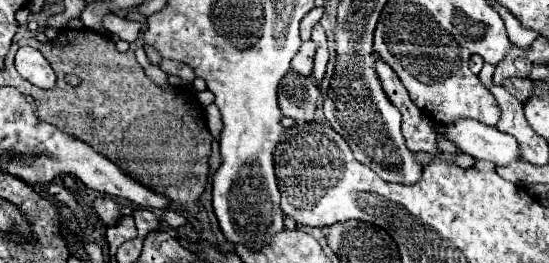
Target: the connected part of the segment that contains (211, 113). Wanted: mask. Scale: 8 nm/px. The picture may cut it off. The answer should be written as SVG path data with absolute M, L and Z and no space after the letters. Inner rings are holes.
M216 105L206 107L206 121L208 121L210 133L218 139L218 133L220 133L220 111L218 111Z

